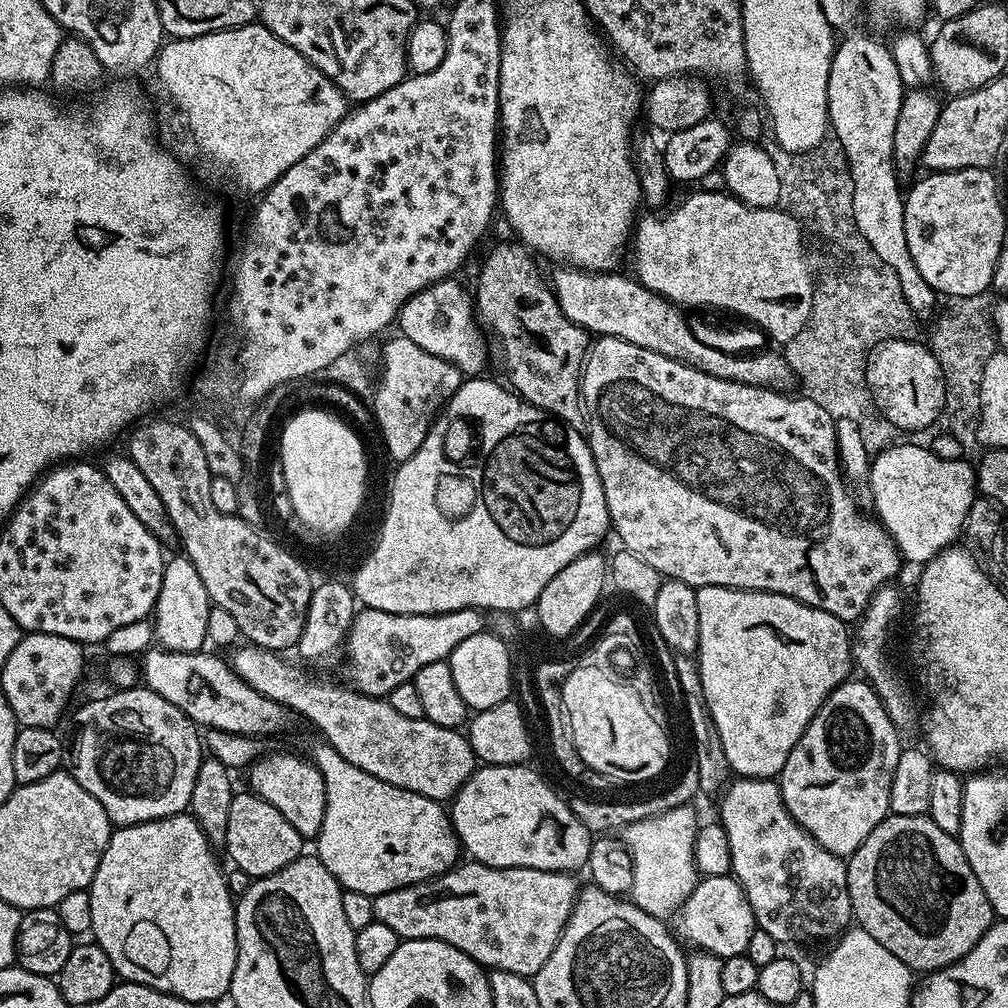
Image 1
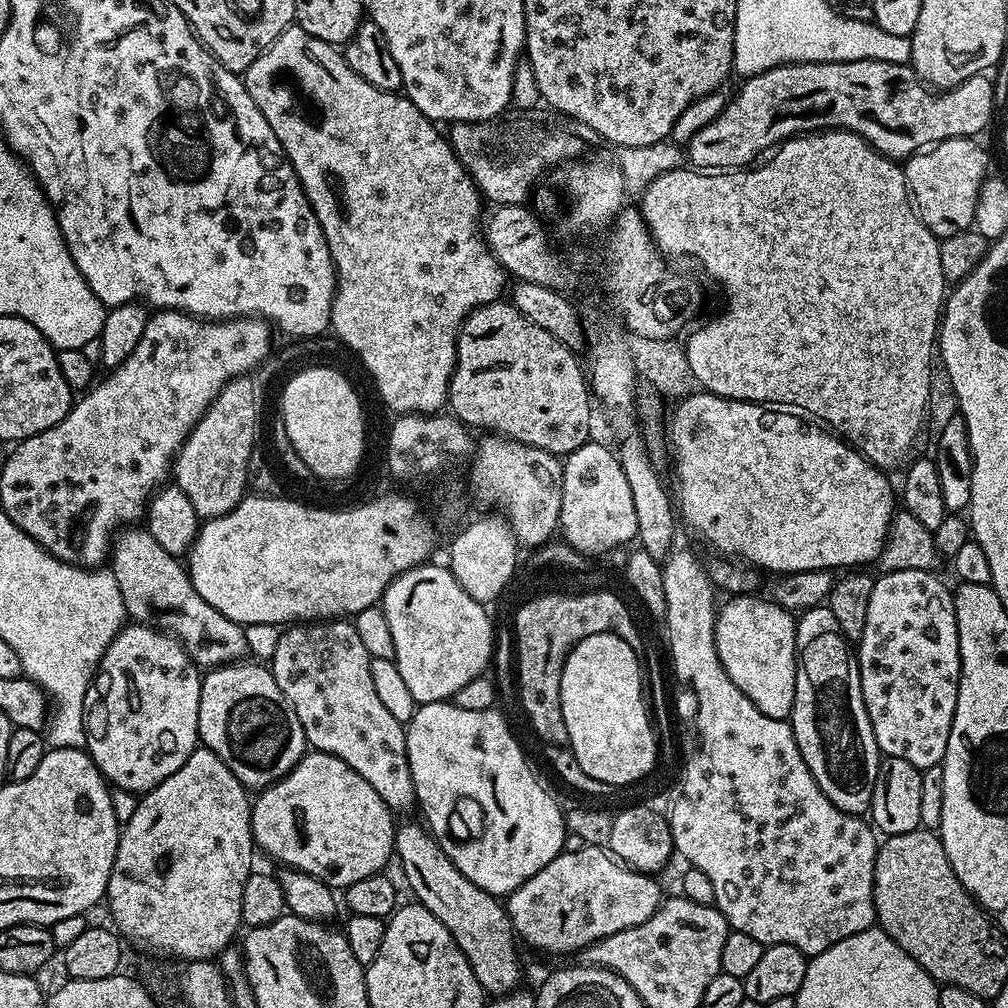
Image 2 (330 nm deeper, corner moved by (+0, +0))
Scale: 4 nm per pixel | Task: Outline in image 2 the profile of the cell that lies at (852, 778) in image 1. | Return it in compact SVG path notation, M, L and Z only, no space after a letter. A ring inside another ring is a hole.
M826 606L809 608L799 613L796 621L796 689L790 723L798 742L798 750L810 774L818 786L822 786L822 794L826 794L826 798L830 798L838 810L848 812L851 816L863 817L872 806L874 782L878 778L882 753L876 745L874 730L866 714L860 685L860 666L850 641L844 637L834 614Z

